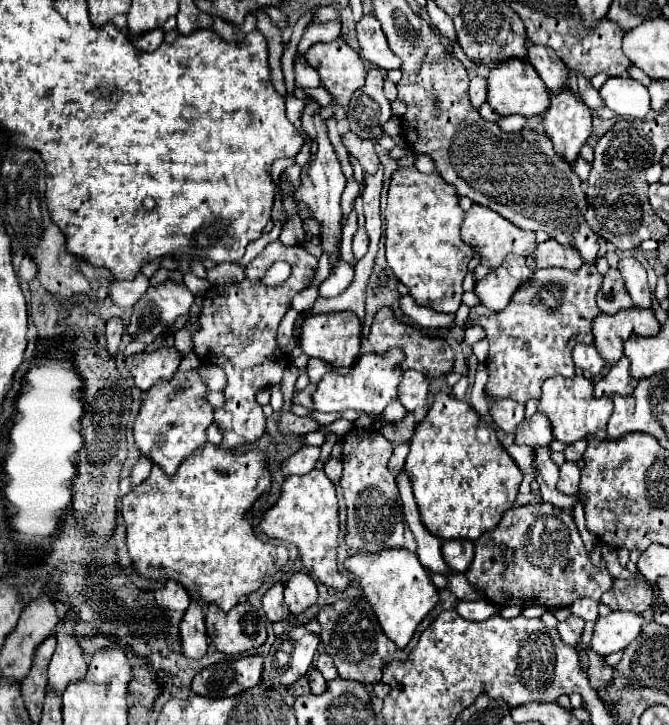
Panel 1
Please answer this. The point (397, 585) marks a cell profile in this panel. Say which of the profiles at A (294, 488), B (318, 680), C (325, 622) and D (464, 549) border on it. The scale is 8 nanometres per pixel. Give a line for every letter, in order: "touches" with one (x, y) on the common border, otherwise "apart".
A: touches (346, 571)
B: apart
C: touches (380, 625)
D: apart

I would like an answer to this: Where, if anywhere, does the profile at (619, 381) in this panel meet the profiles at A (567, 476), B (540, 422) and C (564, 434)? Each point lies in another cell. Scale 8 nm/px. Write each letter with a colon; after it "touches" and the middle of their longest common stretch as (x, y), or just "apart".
A: apart
B: apart
C: touches (601, 396)

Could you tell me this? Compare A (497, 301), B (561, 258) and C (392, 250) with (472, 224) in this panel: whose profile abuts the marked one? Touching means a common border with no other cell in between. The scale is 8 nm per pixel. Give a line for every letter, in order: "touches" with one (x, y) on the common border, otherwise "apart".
A: touches (506, 257)
B: touches (532, 251)
C: touches (461, 236)

